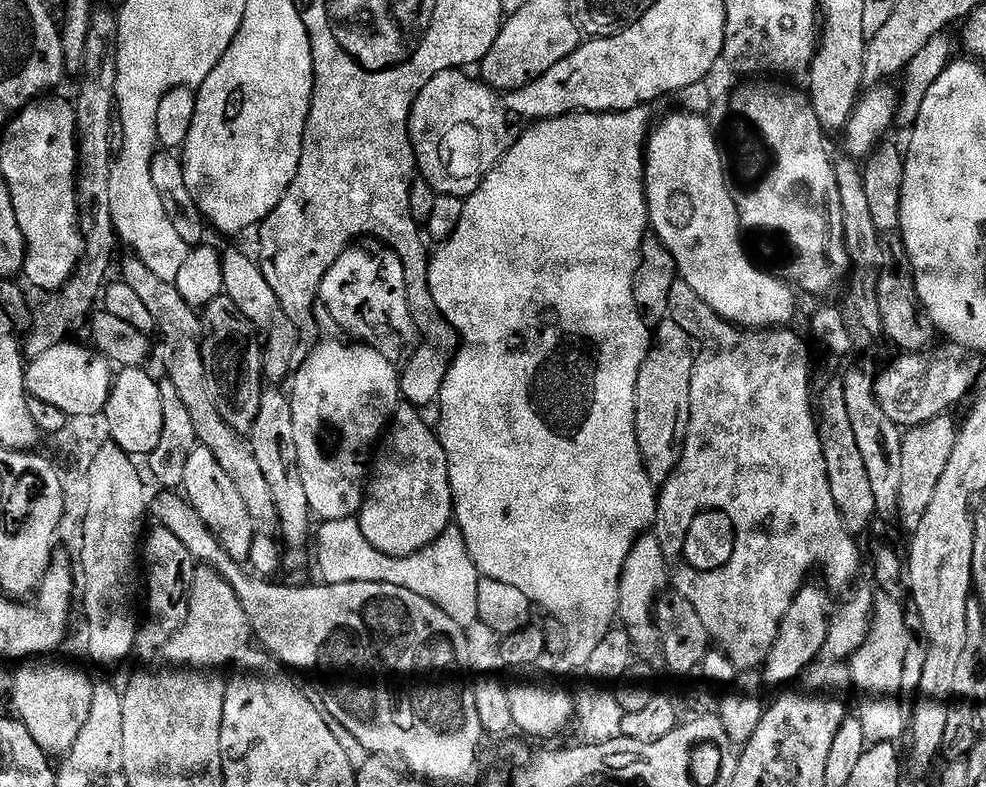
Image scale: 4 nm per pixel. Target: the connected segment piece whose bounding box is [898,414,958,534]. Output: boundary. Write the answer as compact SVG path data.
M945 414L919 426L913 426L903 433L898 520L900 524L904 523L908 534L915 533L918 522L922 522L922 515L930 504L935 487L938 486L938 479L950 460L957 431L957 423Z

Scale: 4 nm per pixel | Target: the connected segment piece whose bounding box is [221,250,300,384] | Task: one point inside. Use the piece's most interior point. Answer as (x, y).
(245, 284)

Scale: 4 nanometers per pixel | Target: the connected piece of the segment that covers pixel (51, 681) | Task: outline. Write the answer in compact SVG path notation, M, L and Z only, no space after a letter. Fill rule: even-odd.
M24 662L19 665L12 680L10 708L23 722L26 730L42 746L49 757L63 757L78 742L86 718L90 718L90 706L94 702L94 680L76 668L48 662Z

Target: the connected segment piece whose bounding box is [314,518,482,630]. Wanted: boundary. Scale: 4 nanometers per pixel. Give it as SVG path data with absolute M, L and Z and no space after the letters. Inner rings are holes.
M356 518L323 521L315 533L314 548L315 544L314 564L316 560L320 567L319 579L323 583L386 582L390 586L402 586L402 590L410 590L426 598L426 602L434 602L434 606L438 606L446 618L458 622L460 628L473 630L481 627L478 586L482 577L470 558L466 538L457 527L449 526L437 540L430 542L430 546L409 556L387 556L374 550L374 546L366 542L366 534L362 534L360 521Z

